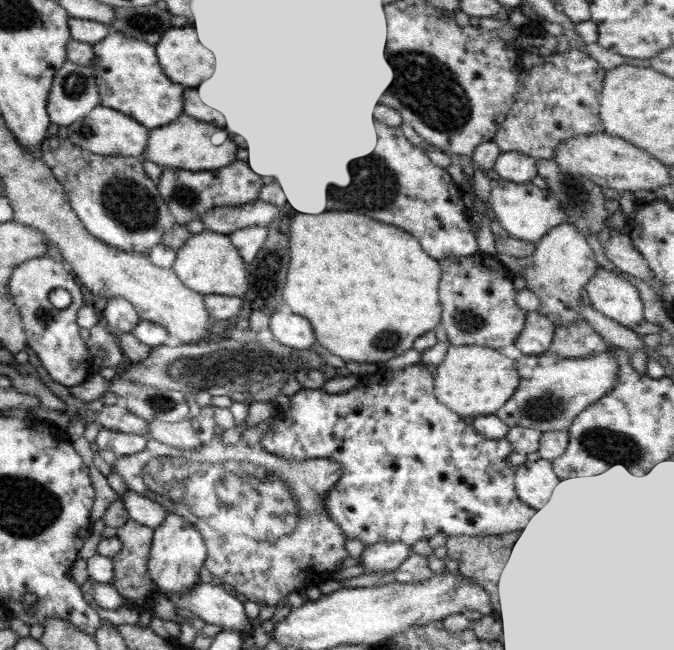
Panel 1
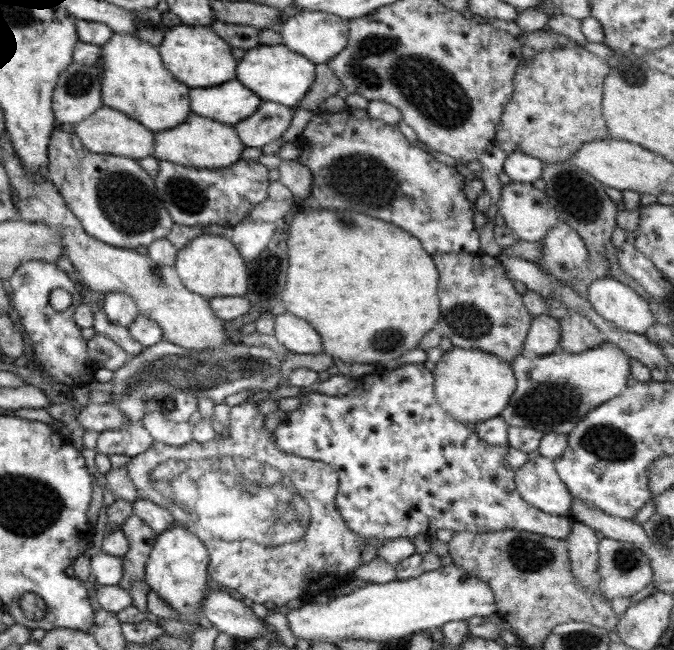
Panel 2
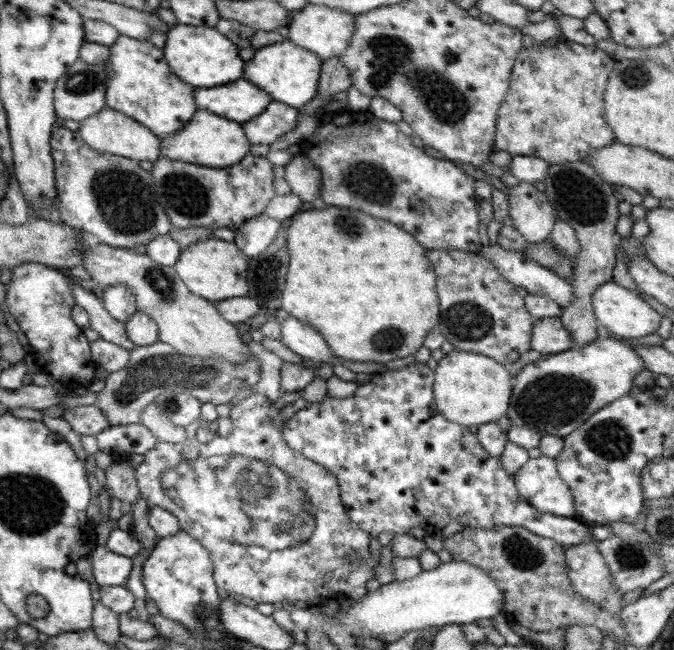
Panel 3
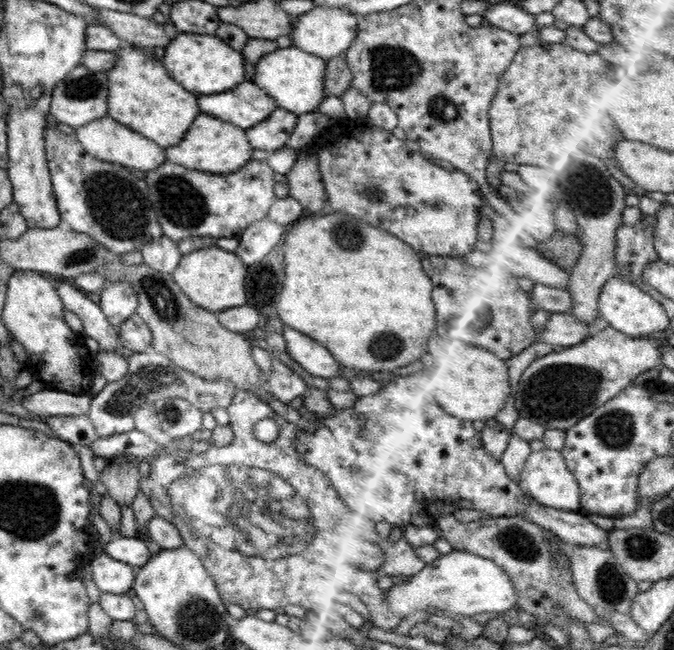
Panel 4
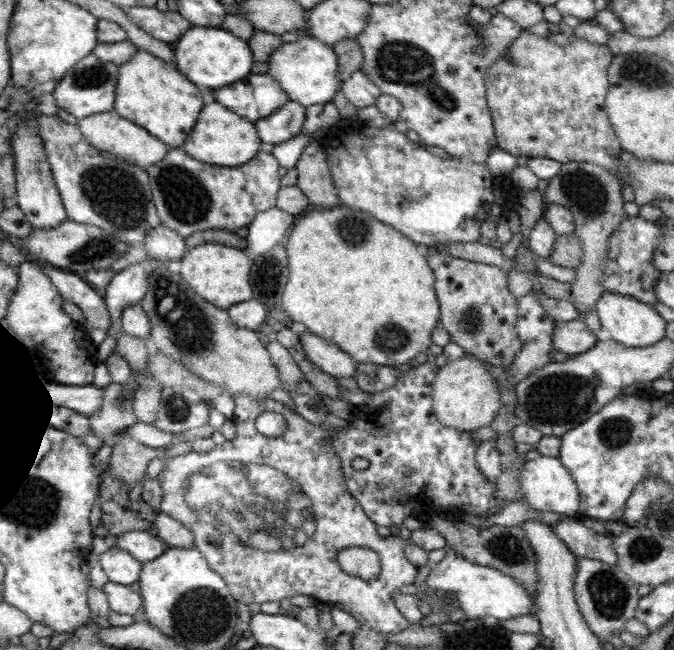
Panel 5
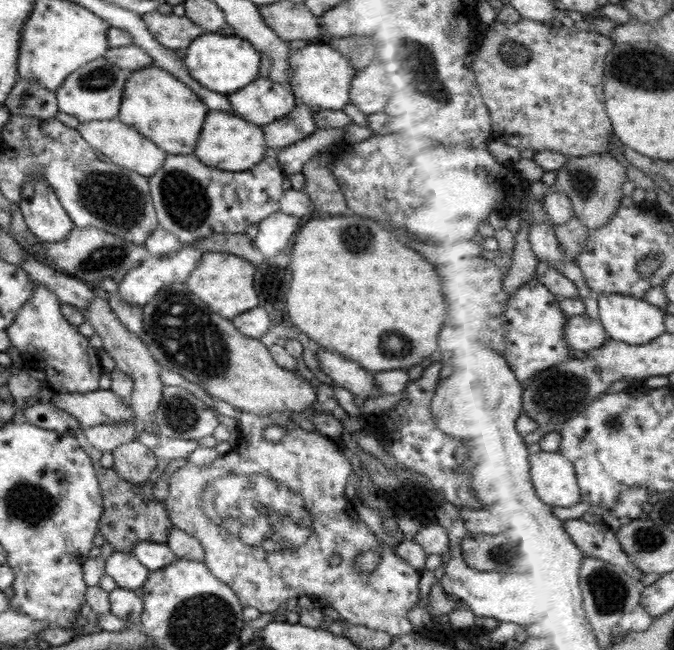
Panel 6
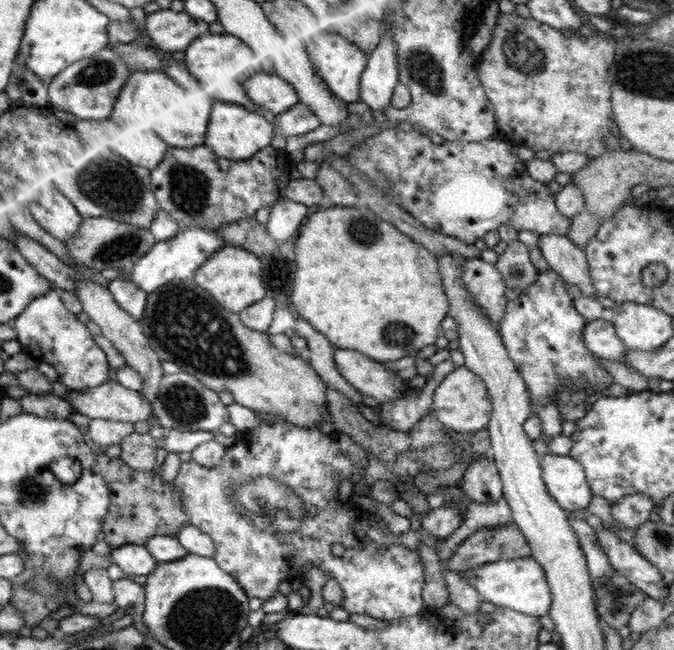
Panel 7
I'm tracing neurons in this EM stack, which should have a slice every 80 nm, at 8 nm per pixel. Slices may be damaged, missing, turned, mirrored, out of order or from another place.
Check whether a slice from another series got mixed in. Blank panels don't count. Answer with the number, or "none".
none

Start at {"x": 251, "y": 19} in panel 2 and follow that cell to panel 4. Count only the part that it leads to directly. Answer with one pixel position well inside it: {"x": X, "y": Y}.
{"x": 263, "y": 20}

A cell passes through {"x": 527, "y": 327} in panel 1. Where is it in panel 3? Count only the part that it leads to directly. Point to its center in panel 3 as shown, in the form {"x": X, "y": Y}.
{"x": 548, "y": 337}

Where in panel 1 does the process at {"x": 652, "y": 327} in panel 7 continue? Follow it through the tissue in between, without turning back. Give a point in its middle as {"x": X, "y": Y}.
{"x": 609, "y": 293}

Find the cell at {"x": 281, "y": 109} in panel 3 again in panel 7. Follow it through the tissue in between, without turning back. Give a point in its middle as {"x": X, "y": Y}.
{"x": 298, "y": 121}

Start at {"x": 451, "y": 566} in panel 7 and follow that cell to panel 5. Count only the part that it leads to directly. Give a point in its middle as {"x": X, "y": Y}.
{"x": 505, "y": 548}

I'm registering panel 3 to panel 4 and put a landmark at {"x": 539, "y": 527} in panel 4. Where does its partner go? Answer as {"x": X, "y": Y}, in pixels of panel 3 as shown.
{"x": 535, "y": 534}

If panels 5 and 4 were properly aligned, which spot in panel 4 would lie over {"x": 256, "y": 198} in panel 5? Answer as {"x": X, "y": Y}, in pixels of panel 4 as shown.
{"x": 252, "y": 205}

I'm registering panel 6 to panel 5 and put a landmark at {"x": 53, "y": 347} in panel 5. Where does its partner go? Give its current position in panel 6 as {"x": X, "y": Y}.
{"x": 55, "y": 353}

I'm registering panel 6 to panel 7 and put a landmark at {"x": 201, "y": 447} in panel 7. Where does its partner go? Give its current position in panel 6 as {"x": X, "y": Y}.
{"x": 197, "y": 456}

